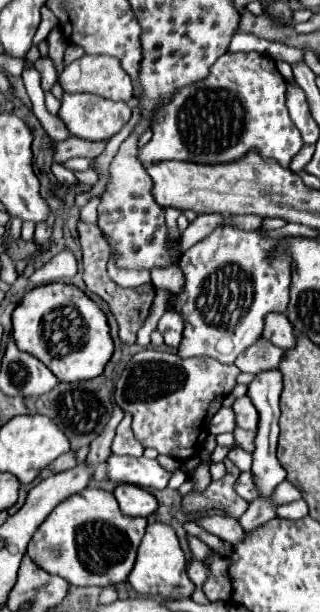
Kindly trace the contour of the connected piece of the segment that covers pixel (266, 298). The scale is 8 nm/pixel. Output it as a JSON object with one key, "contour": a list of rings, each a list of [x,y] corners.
{"contour":[[[223,224],[183,252],[179,268],[185,286],[181,294],[171,294],[167,302],[167,310],[179,312],[185,324],[177,350],[181,358],[207,356],[231,364],[261,336],[263,316],[287,310],[291,254],[279,250],[279,242],[279,238],[267,238],[263,228],[239,230]]]}

